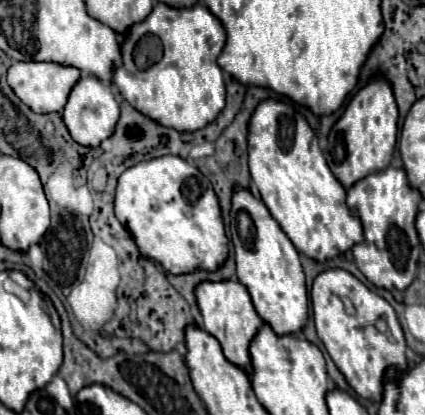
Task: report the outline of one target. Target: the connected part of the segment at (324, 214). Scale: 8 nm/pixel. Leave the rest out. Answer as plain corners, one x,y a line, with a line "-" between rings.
275,99
259,101
249,119
247,153
263,203
299,253
325,261
363,241
361,221
345,203
345,187
331,173
315,131
297,107

